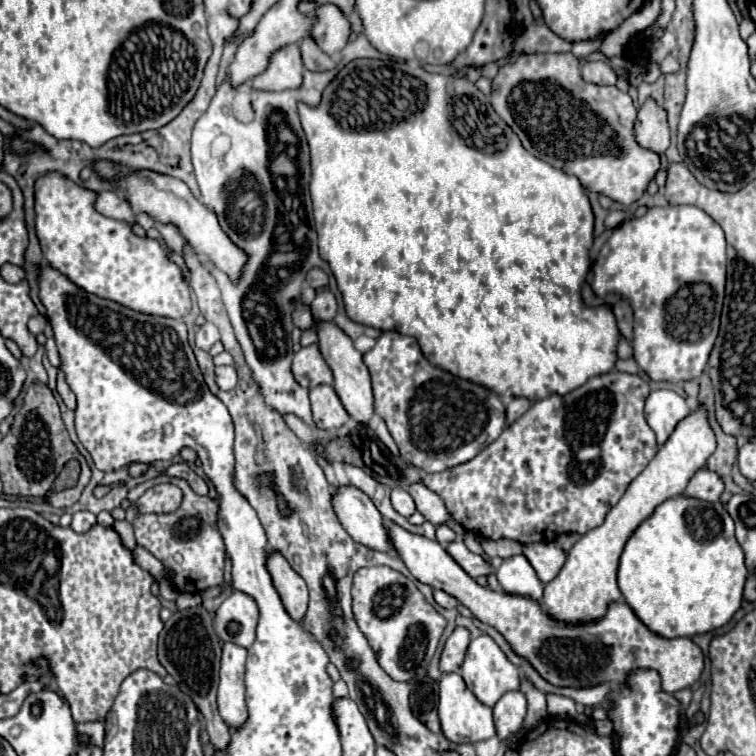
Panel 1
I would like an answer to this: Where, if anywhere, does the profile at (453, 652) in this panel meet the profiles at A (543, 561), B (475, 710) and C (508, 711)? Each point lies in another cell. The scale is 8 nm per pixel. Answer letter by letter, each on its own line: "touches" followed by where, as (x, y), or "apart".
A: apart
B: touches (452, 671)
C: apart

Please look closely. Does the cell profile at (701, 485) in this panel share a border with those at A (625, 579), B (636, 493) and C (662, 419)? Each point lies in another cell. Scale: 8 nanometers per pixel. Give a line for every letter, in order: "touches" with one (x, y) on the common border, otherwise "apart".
A: touches (701, 498)
B: touches (690, 479)
C: apart

